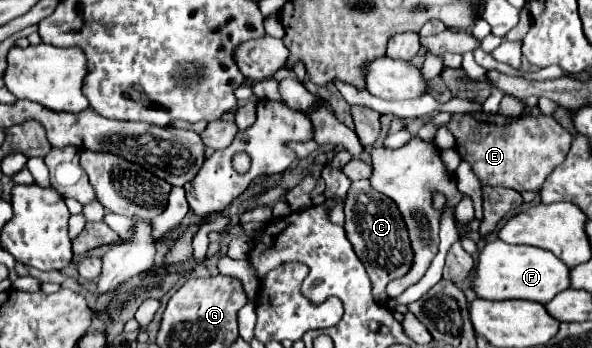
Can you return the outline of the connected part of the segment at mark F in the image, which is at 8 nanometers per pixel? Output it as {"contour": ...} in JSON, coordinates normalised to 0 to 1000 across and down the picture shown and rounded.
{"contour":[[[834,687],[818,704],[807,733],[804,790],[794,813],[797,836],[811,859],[855,865],[855,859],[892,859],[922,876],[946,836],[963,825],[959,767],[929,721],[895,710],[895,704],[858,704],[845,687]]]}

